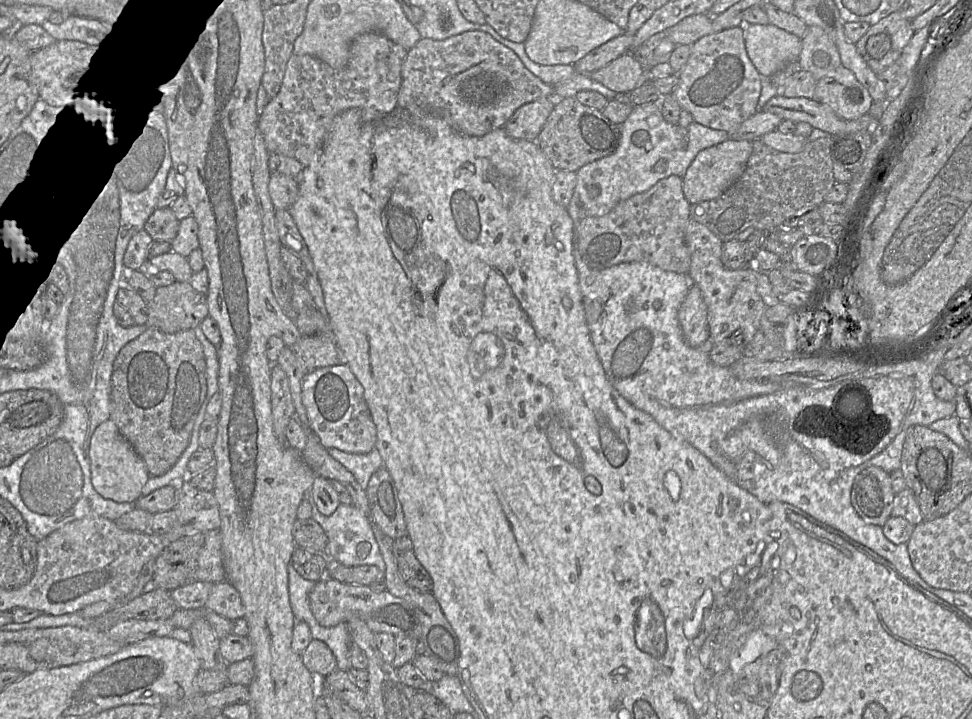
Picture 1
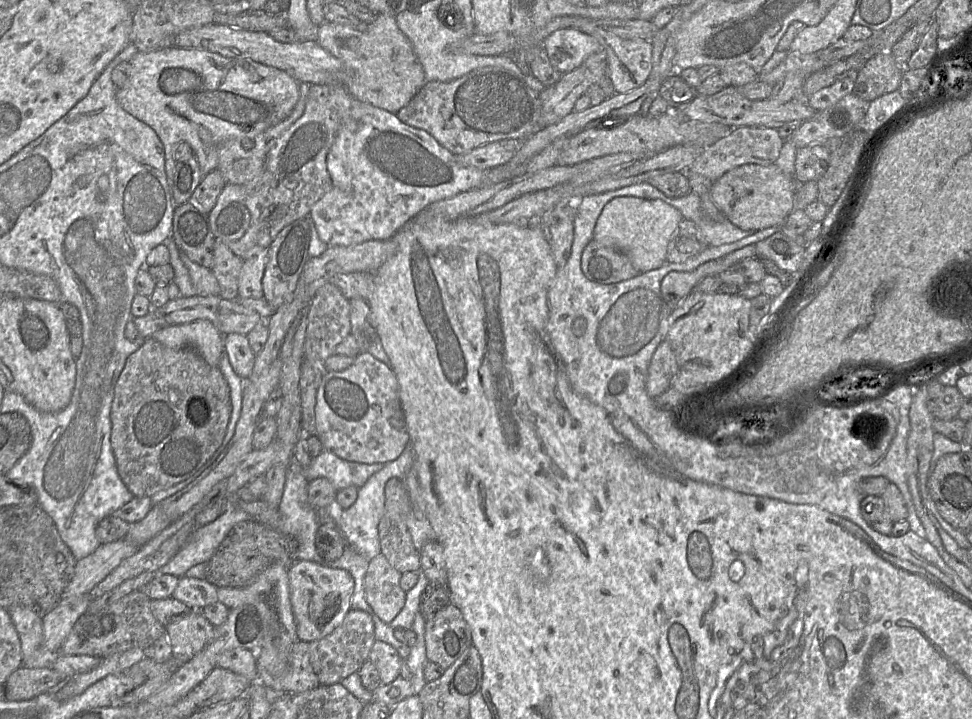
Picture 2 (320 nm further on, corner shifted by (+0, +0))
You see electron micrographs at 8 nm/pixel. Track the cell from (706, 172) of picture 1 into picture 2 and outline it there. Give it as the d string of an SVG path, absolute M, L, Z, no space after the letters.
M775 163L768 166L745 164L733 168L713 182L709 196L725 217L739 229L759 231L784 225L794 210L797 189L795 177L784 173Z

